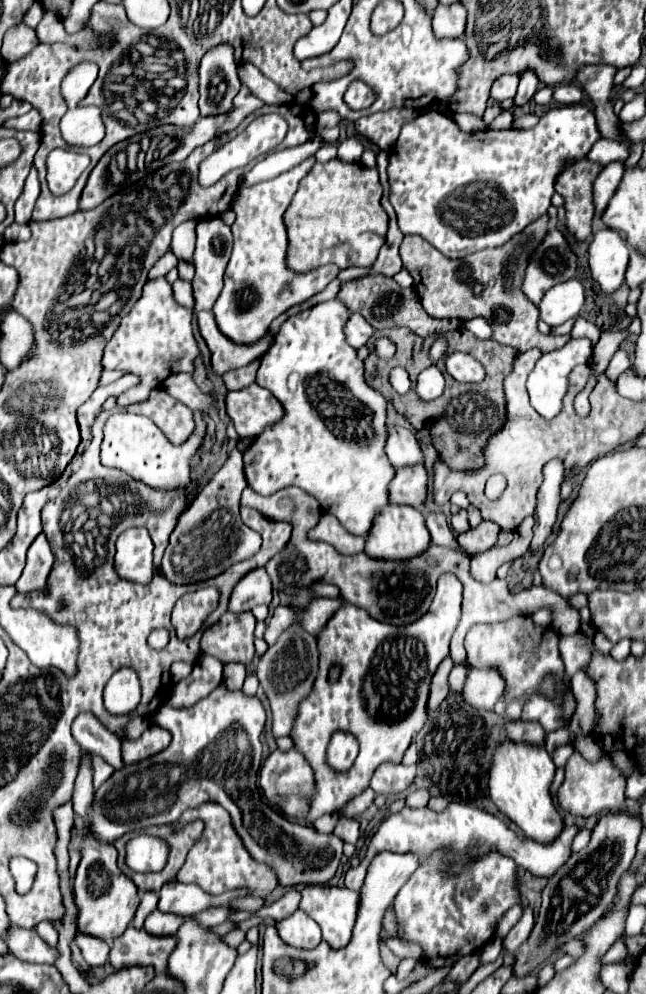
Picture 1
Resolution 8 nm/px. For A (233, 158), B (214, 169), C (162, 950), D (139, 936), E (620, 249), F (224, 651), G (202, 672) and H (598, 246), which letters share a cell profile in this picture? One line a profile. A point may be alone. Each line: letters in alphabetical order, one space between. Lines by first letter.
A B
C D
E H
F
G

